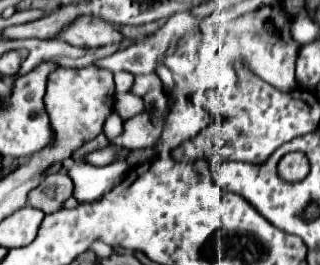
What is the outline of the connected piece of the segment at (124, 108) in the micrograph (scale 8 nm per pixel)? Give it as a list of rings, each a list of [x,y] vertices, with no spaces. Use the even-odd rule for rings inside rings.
[[[131,92],[127,94],[115,94],[115,112],[123,118],[129,120],[137,114],[143,112],[143,100]]]

